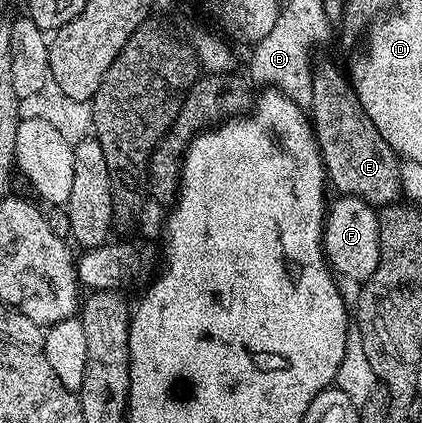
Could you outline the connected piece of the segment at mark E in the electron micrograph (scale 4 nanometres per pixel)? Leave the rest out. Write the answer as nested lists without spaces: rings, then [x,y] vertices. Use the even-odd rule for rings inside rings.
[[[316,62],[312,73],[312,103],[309,118],[319,143],[327,181],[339,195],[364,199],[370,207],[387,207],[403,195],[401,160],[395,150],[377,133],[377,125],[369,121],[369,113],[361,109],[361,101],[346,74],[331,63]]]

